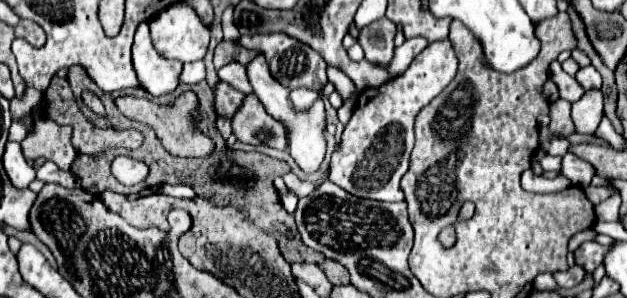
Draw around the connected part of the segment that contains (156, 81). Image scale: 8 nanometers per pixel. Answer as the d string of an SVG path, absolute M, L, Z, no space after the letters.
M142 22L136 30L132 44L132 64L138 72L138 80L152 96L170 94L180 86L182 62L164 60L150 42L148 24Z

